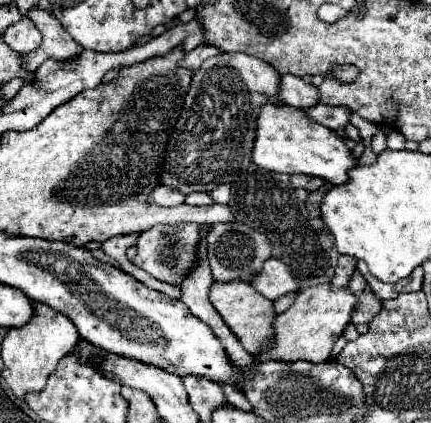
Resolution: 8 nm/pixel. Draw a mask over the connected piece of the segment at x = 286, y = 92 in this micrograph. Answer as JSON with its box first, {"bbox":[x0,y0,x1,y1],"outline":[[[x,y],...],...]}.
{"bbox":[278,75,320,109],"outline":[[[282,75],[278,93],[280,93],[282,103],[294,105],[294,107],[300,107],[300,109],[314,107],[320,101],[318,89],[312,83],[304,83],[296,75]]]}

